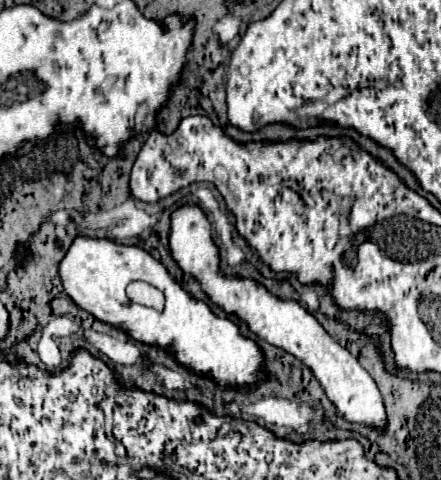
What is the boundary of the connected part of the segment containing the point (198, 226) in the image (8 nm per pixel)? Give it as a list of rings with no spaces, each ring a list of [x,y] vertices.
[[[182,206],[172,214],[170,250],[178,266],[202,284],[202,290],[210,296],[212,302],[222,306],[226,312],[246,320],[250,330],[256,332],[260,338],[290,352],[306,368],[310,368],[344,420],[348,420],[350,424],[366,424],[384,434],[386,410],[382,394],[372,376],[358,364],[358,360],[346,348],[334,342],[328,332],[318,324],[318,320],[308,314],[298,302],[278,300],[254,280],[222,276],[218,270],[218,248],[212,242],[210,222],[198,206]]]

